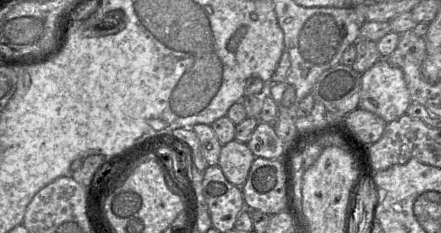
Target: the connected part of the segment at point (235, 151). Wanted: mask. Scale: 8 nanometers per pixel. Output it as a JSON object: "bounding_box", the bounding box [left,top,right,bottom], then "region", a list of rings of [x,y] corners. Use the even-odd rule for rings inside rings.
{"bounding_box":[218,139,255,187],"region":[[[234,139],[222,145],[218,166],[230,183],[242,187],[255,158],[247,144]]]}

